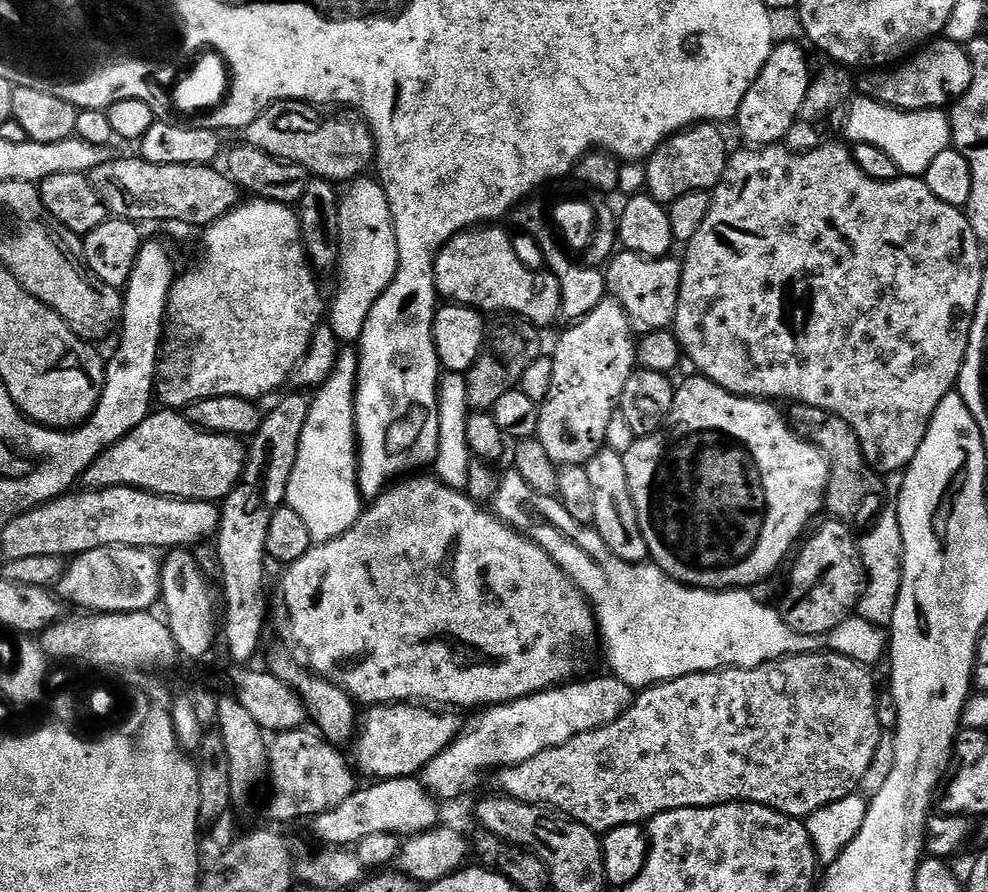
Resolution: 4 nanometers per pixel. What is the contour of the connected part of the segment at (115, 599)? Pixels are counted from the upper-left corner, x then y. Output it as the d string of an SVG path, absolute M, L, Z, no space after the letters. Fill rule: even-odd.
M102 546L98 550L90 550L89 552L83 552L81 556L71 557L70 563L65 567L62 578L58 582L58 592L61 597L69 605L78 604L79 609L87 610L89 613L95 614L98 612L147 612L149 610L155 609L155 604L159 605L162 600L162 593L160 590L160 577L162 575L162 564L158 559L156 560L157 553L155 551L149 550L147 548L131 548L130 546Z

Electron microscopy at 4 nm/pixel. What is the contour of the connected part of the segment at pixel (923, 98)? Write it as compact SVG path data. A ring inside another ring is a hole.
M945 38L929 43L923 50L905 59L895 70L881 72L884 72L881 76L868 76L861 84L859 81L859 91L874 100L881 100L883 104L902 108L906 112L927 108L947 109L972 89L971 55L959 43ZM896 70L897 72L892 72Z

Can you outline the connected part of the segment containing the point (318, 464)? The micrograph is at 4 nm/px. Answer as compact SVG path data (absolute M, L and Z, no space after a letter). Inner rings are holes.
M352 346L341 347L338 362L326 378L326 382L315 389L311 397L310 414L306 414L306 426L302 426L302 442L298 446L298 462L294 462L294 474L290 474L287 507L302 517L310 529L310 538L316 544L325 544L350 530L362 511L362 497L358 482L358 445L356 442L356 379L358 378L359 351Z

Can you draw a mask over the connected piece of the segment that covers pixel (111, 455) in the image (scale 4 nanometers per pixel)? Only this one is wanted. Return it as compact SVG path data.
M156 410L89 466L82 484L88 490L126 486L183 500L222 502L240 481L246 461L246 444L241 437L205 432L179 411Z

